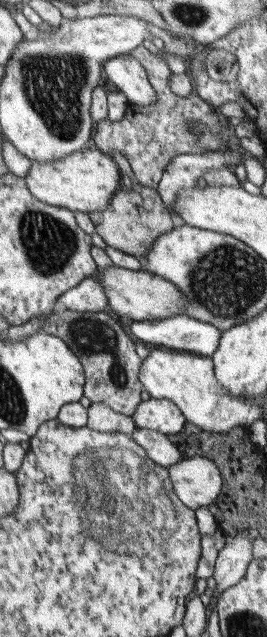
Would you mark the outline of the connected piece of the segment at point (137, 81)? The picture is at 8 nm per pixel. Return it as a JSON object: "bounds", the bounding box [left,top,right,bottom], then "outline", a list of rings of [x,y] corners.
{"bounds":[103,54,156,104],"outline":[[[130,54],[120,55],[109,58],[104,62],[103,66],[107,78],[114,82],[119,90],[126,95],[130,104],[154,104],[156,102],[156,91],[148,80],[144,65],[138,59],[131,57]]]}

